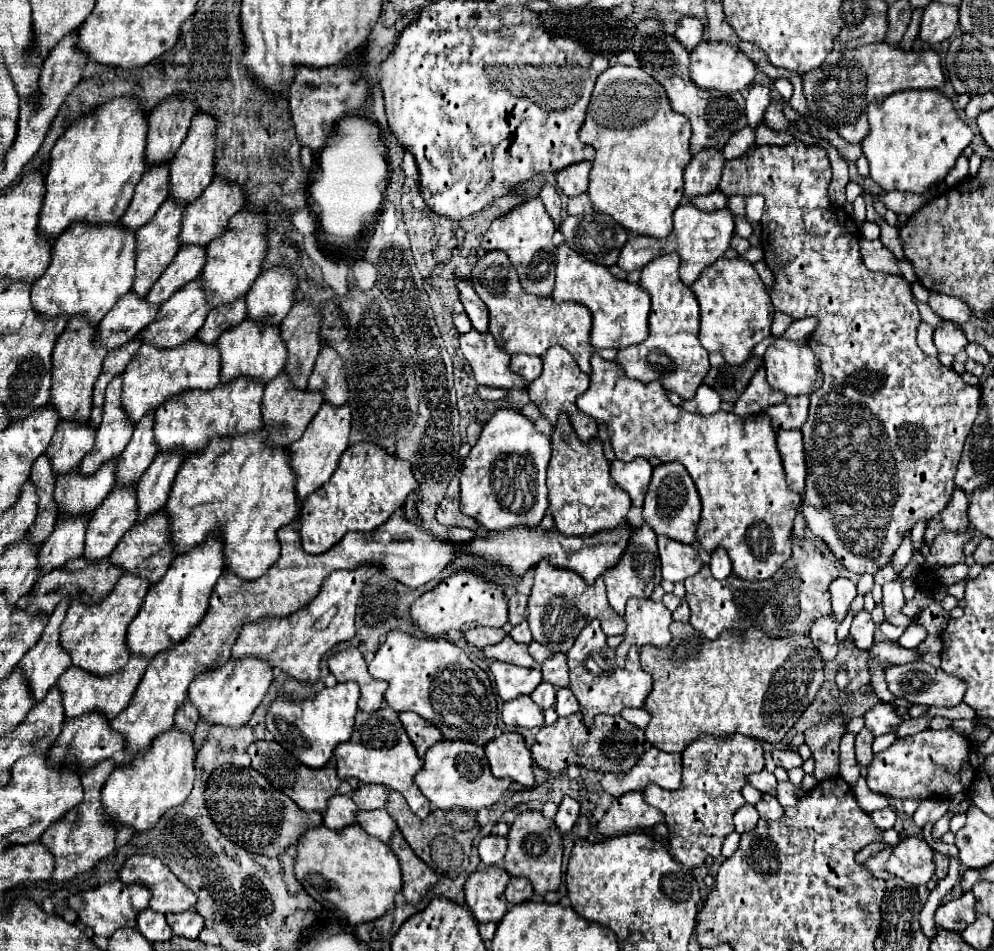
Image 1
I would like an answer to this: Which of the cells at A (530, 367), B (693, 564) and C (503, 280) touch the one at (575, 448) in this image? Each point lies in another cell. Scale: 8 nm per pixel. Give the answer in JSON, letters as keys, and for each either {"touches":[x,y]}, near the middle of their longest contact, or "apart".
{"A":"apart","B":"apart","C":"apart"}

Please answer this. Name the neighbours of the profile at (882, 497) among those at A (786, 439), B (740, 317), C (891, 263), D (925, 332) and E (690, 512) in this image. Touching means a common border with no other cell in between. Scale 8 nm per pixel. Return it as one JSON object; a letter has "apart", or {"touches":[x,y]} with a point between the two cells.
{"A":{"touches":[804,460]},"B":{"touches":[770,299]},"C":{"touches":[872,269]},"D":{"touches":[919,346]},"E":"apart"}

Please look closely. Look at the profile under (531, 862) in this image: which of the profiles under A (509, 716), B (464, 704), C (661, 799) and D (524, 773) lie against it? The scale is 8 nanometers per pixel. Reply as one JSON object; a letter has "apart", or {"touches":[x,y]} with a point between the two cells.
{"A":"apart","B":"apart","C":"apart","D":"apart"}

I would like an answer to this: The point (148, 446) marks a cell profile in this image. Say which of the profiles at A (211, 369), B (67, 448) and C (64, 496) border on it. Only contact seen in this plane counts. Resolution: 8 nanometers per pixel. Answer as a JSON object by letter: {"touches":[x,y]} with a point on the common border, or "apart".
{"A":{"touches":[143,414]},"B":"apart","C":{"touches":[116,470]}}

